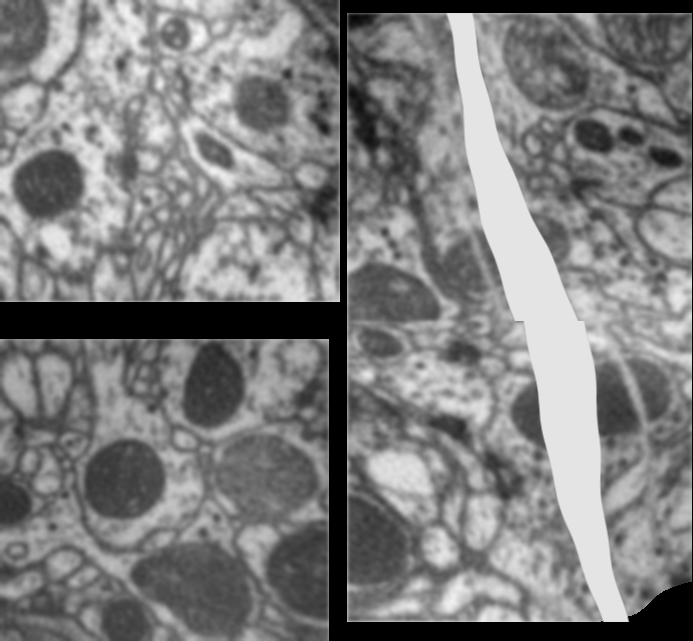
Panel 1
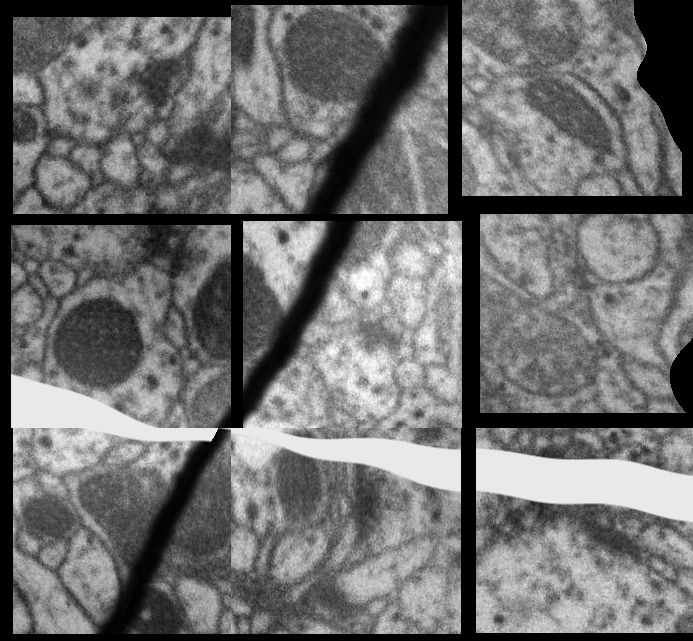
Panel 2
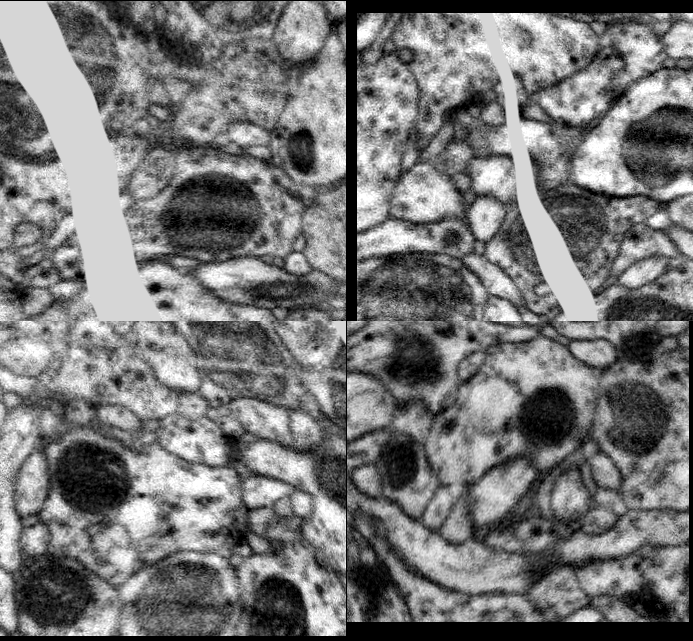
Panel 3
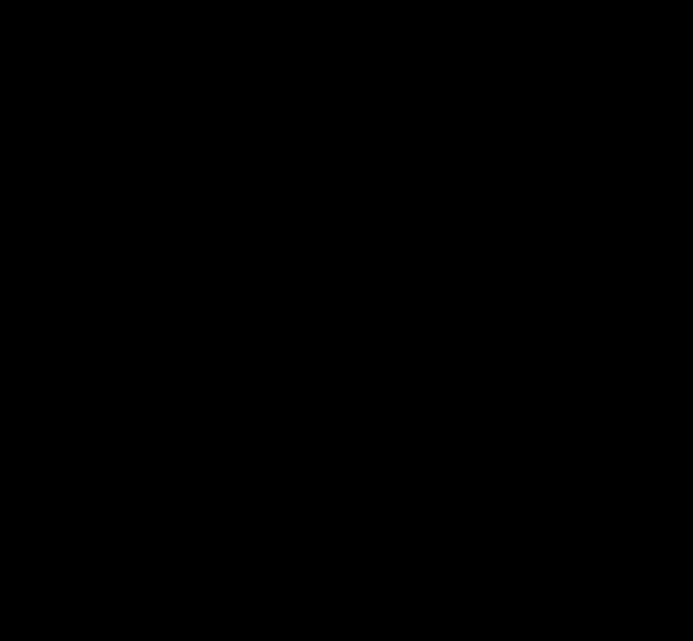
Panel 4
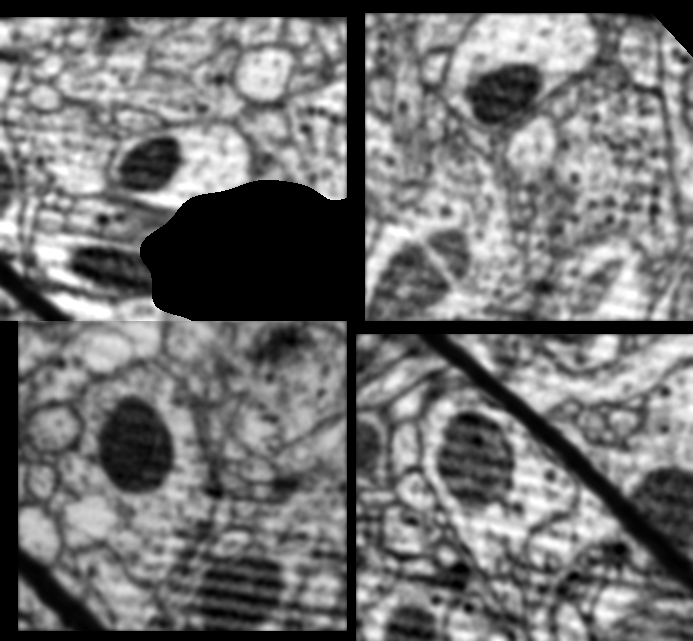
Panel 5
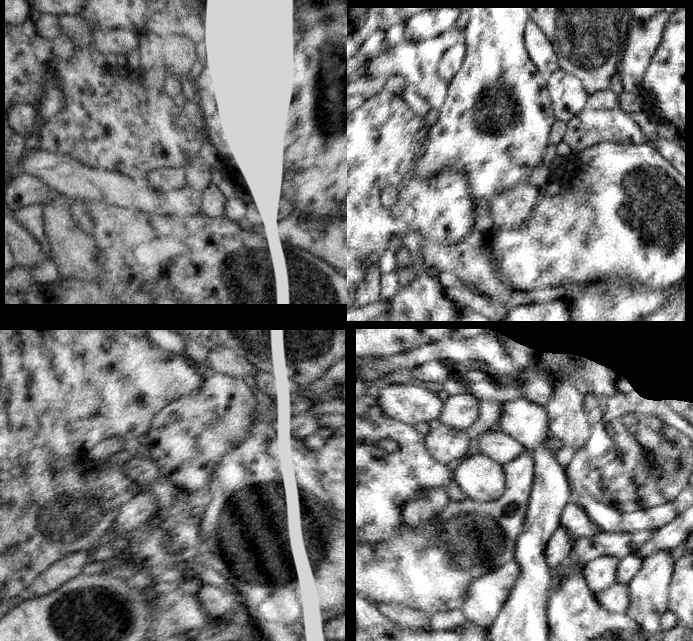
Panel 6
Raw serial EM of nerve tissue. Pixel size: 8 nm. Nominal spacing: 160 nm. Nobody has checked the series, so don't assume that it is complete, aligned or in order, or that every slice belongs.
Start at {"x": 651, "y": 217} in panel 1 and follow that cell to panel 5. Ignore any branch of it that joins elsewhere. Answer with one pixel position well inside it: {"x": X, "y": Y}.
{"x": 526, "y": 41}

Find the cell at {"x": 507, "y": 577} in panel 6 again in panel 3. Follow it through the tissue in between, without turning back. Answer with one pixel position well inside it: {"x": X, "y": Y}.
{"x": 183, "y": 606}

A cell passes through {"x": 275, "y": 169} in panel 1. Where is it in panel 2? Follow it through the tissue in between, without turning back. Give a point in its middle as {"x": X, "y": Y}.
{"x": 255, "y": 91}

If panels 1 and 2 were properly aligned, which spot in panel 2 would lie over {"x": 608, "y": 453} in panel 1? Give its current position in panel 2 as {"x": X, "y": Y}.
{"x": 406, "y": 514}

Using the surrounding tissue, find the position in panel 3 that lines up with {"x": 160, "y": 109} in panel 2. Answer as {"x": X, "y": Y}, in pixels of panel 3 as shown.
{"x": 477, "y": 94}

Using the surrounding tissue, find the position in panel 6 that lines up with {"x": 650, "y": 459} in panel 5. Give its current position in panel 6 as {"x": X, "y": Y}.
{"x": 262, "y": 478}

